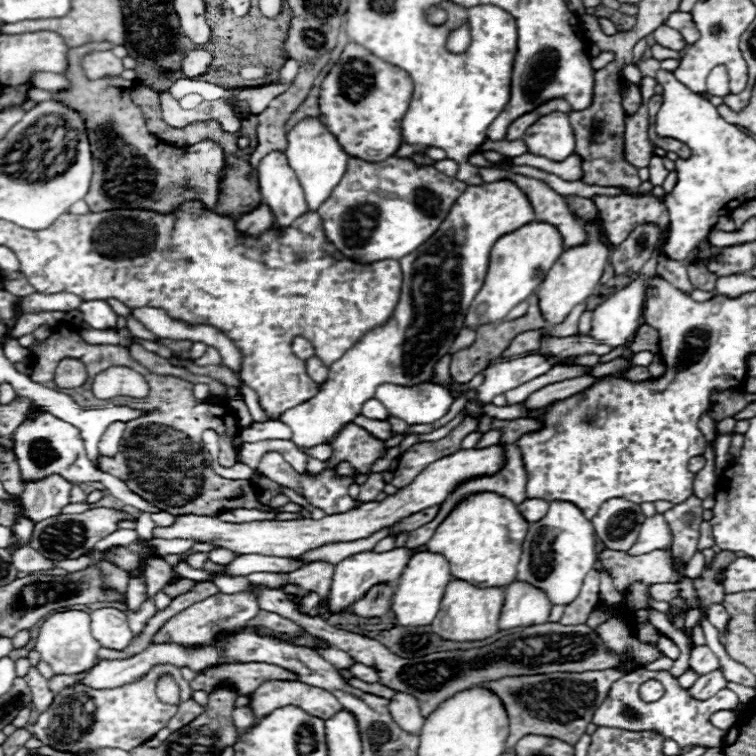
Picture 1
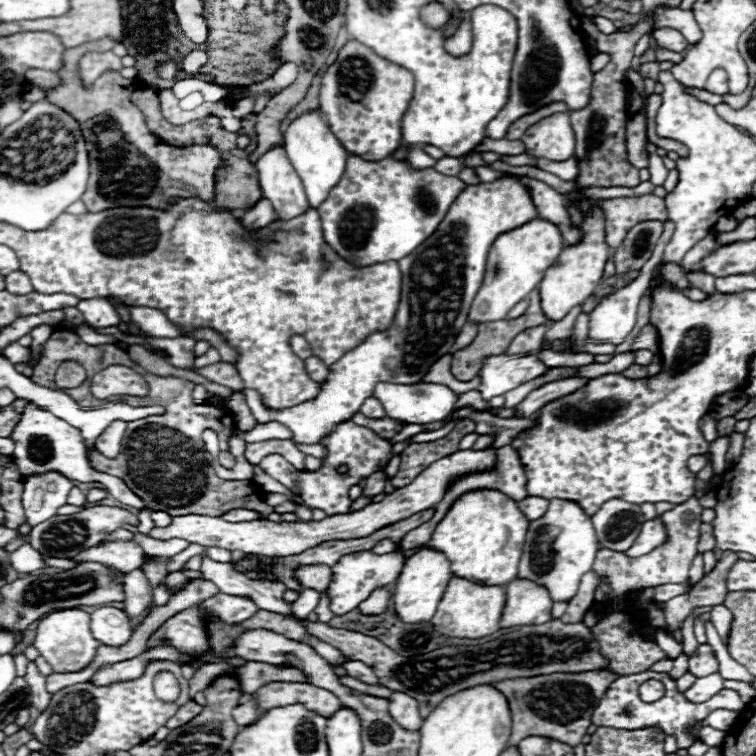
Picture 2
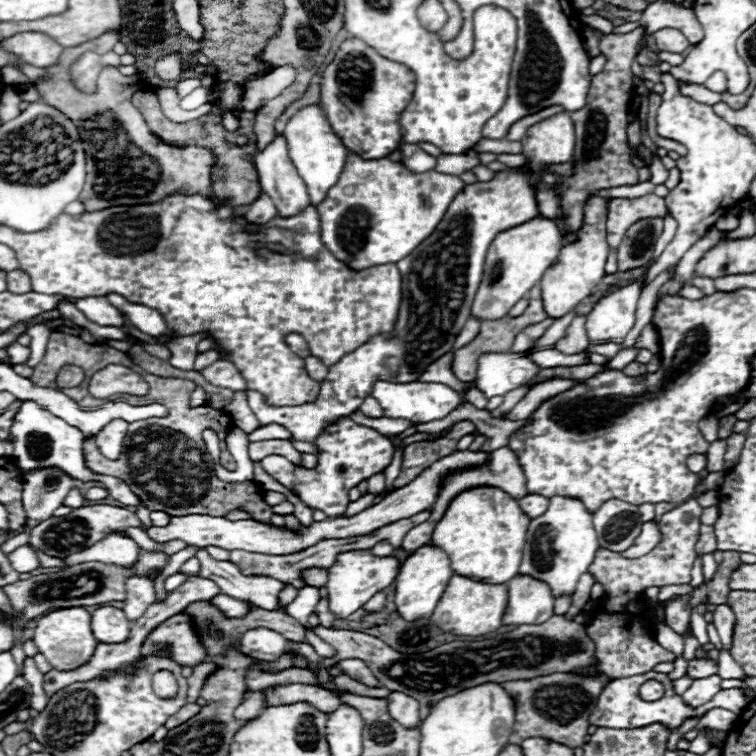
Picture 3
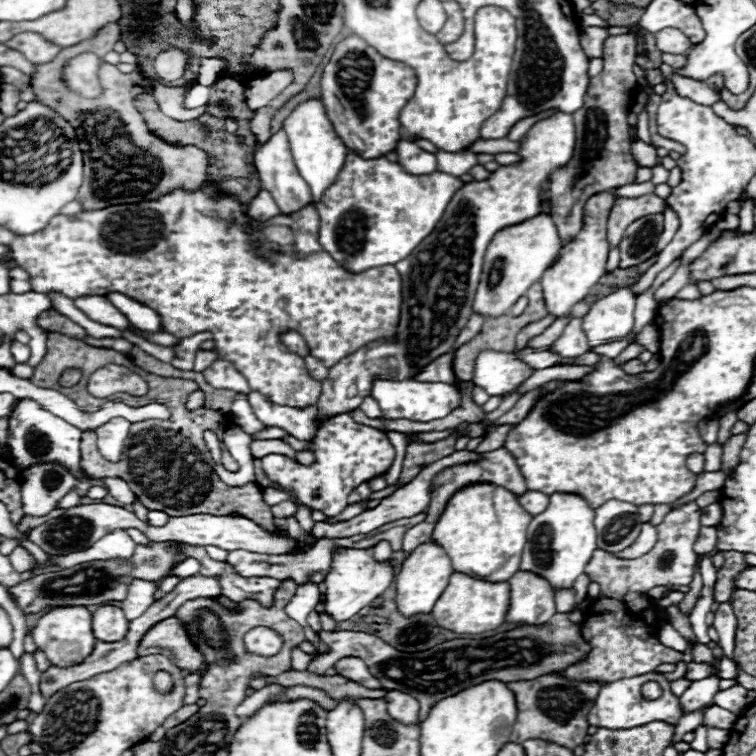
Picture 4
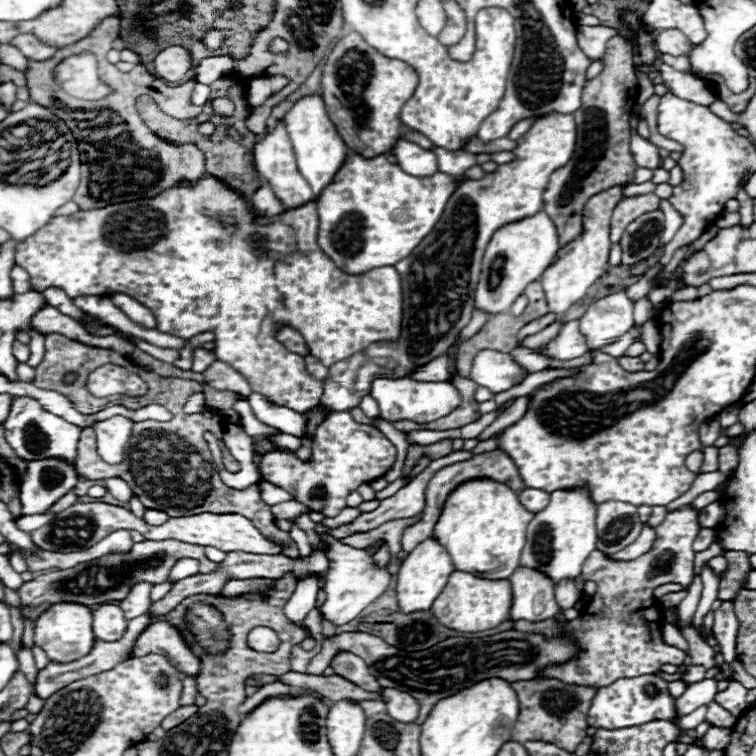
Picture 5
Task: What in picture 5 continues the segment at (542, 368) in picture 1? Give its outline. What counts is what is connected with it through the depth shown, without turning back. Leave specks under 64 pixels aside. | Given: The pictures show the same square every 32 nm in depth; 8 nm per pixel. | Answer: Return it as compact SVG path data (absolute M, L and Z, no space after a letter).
M478 352L472 364L470 378L478 384L488 388L492 394L500 394L516 386L526 378L526 370L518 366L510 354L504 352Z

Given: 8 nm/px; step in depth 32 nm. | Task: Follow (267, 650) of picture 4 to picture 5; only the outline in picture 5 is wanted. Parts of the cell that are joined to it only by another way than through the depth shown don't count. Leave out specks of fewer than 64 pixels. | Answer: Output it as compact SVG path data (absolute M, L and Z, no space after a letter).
M258 626L248 632L248 646L258 652L276 652L276 646L280 646L280 638L272 628Z

